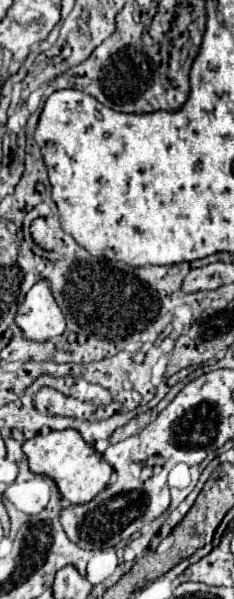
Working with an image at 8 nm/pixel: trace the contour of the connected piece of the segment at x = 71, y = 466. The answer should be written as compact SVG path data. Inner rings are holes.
M51 430L47 434L37 434L23 444L23 452L27 454L31 472L53 478L61 496L71 504L87 504L93 500L109 484L109 476L113 472L103 456L91 444L87 444L77 430Z

